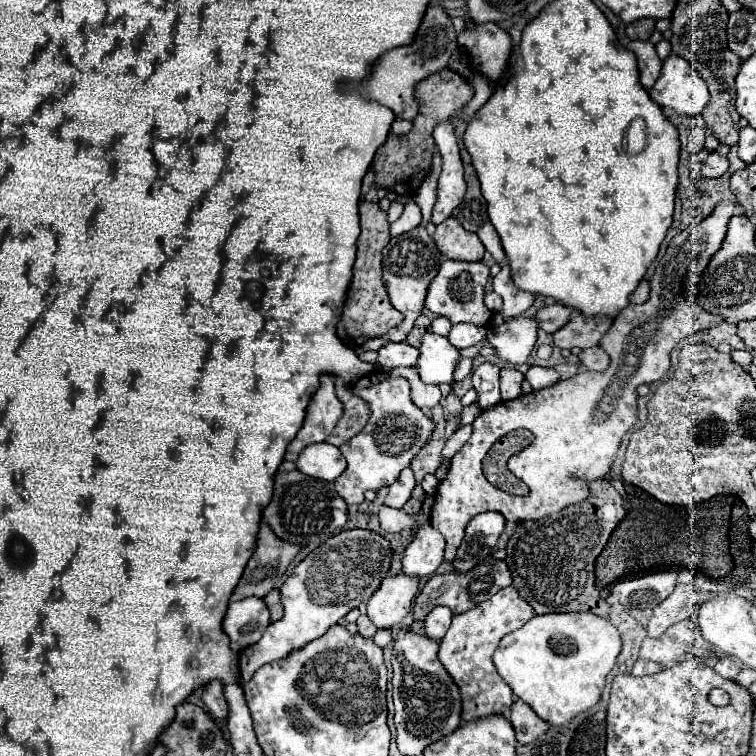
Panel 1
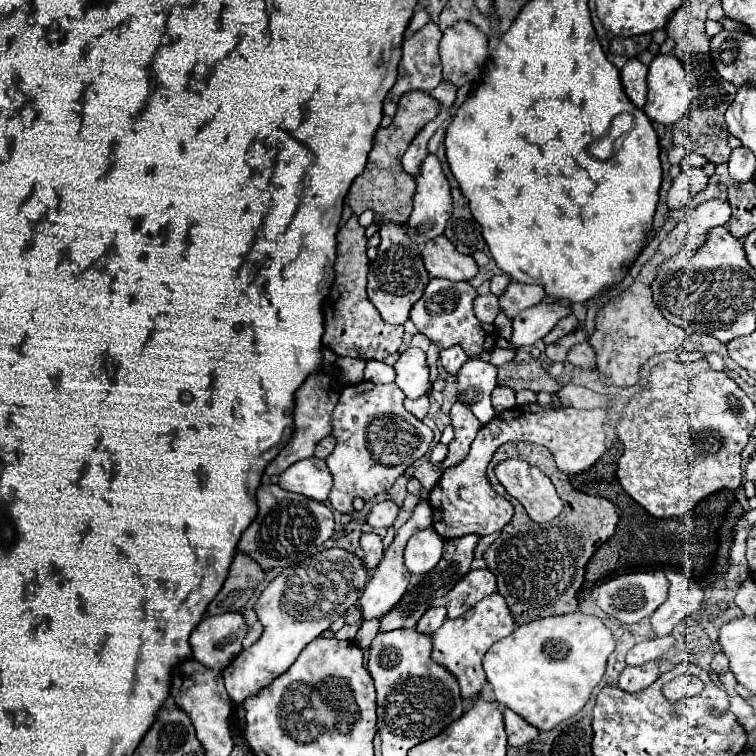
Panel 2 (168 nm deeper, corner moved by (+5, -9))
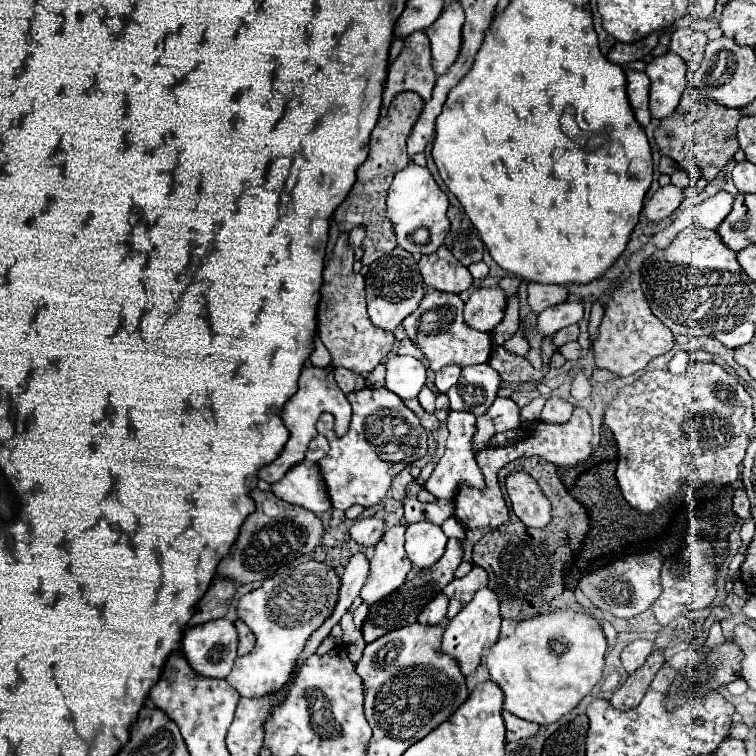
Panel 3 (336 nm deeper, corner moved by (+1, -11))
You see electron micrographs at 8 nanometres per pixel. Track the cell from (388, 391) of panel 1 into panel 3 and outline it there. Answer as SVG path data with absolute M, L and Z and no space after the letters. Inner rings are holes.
M387 388L349 392L347 400L353 406L353 418L349 432L343 438L333 434L333 416L329 412L321 414L317 422L317 432L323 434L331 446L329 454L319 460L317 466L325 480L329 500L337 510L347 510L353 504L361 504L363 508L379 504L385 498L393 476L427 452L427 432L419 418Z

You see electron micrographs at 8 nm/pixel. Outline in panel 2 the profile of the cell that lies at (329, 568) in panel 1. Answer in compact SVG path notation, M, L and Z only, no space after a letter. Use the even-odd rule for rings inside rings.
M329 548L315 556L305 558L301 564L285 568L259 596L255 612L263 624L263 636L247 650L243 650L235 662L223 670L227 694L235 704L241 704L247 696L257 694L263 686L281 676L301 654L301 650L315 638L319 638L329 626L343 616L359 600L359 592L367 586L369 572L365 562L343 548Z

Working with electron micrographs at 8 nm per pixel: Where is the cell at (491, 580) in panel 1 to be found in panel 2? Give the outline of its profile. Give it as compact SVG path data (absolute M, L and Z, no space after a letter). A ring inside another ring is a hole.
M487 568L471 570L451 592L445 594L443 606L447 608L449 618L457 618L493 592L497 592L497 582Z

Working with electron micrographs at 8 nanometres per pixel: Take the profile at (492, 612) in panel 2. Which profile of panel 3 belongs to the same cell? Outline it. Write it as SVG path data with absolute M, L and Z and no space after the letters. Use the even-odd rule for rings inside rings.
M481 588L479 592L475 592L473 600L455 618L447 622L443 632L443 652L453 656L459 662L461 672L469 676L479 666L483 654L499 640L499 628L501 628L499 598L493 590Z

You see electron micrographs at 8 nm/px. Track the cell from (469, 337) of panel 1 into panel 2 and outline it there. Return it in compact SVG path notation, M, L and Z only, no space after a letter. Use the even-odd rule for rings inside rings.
M451 346L447 350L441 350L441 364L445 366L445 370L449 374L457 374L459 368L463 366L463 362L467 362L467 354L463 354L461 346Z

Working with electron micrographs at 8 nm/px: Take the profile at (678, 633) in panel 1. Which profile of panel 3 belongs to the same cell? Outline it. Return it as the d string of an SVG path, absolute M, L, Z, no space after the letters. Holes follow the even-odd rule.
M635 640L629 646L625 646L625 650L621 652L621 662L623 668L631 674L637 668L641 668L647 660L647 656L653 652L653 642L651 640Z

